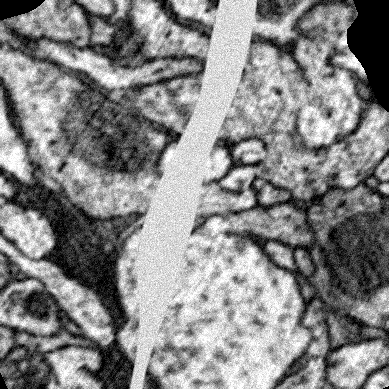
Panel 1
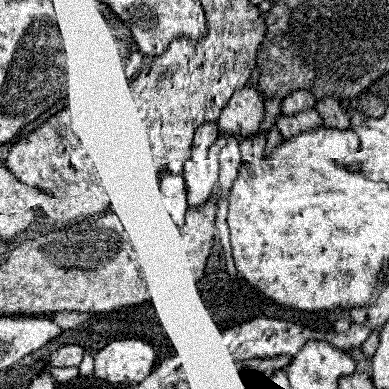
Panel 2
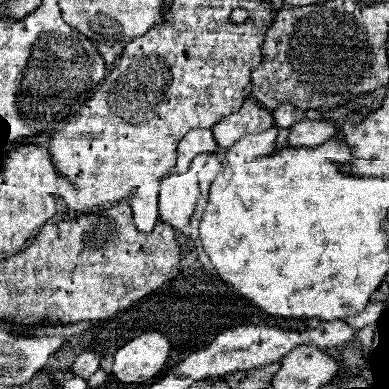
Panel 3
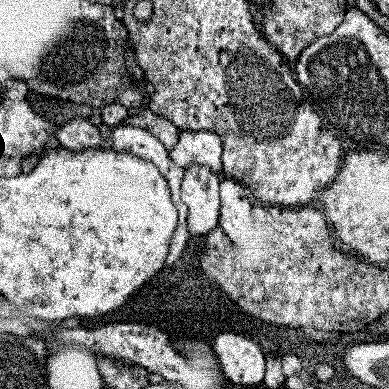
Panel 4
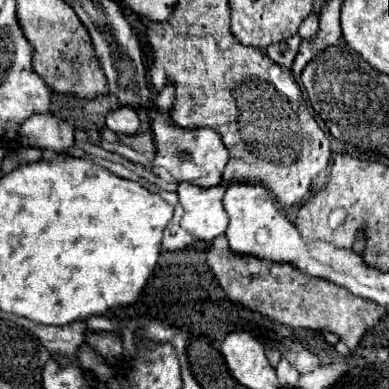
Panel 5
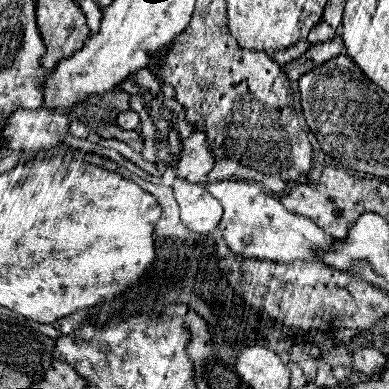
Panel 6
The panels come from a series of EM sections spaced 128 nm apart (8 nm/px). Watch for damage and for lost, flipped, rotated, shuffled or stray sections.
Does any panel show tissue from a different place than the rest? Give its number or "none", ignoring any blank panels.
none

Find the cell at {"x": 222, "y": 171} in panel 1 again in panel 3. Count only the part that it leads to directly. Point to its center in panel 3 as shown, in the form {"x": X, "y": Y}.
{"x": 145, "y": 203}

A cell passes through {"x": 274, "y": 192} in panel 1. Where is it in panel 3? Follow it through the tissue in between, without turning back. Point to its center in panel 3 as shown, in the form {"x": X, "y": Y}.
{"x": 250, "y": 119}

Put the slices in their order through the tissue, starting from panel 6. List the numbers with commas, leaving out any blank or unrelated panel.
6, 5, 4, 3, 2, 1

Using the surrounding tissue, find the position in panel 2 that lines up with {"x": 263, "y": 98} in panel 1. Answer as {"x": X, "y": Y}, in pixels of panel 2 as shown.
{"x": 170, "y": 105}

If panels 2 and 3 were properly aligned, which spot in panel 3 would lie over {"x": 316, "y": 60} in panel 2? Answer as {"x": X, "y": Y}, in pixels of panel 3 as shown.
{"x": 304, "y": 79}

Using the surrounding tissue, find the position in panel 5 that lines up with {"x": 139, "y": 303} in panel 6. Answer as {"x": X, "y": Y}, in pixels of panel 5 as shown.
{"x": 143, "y": 311}

